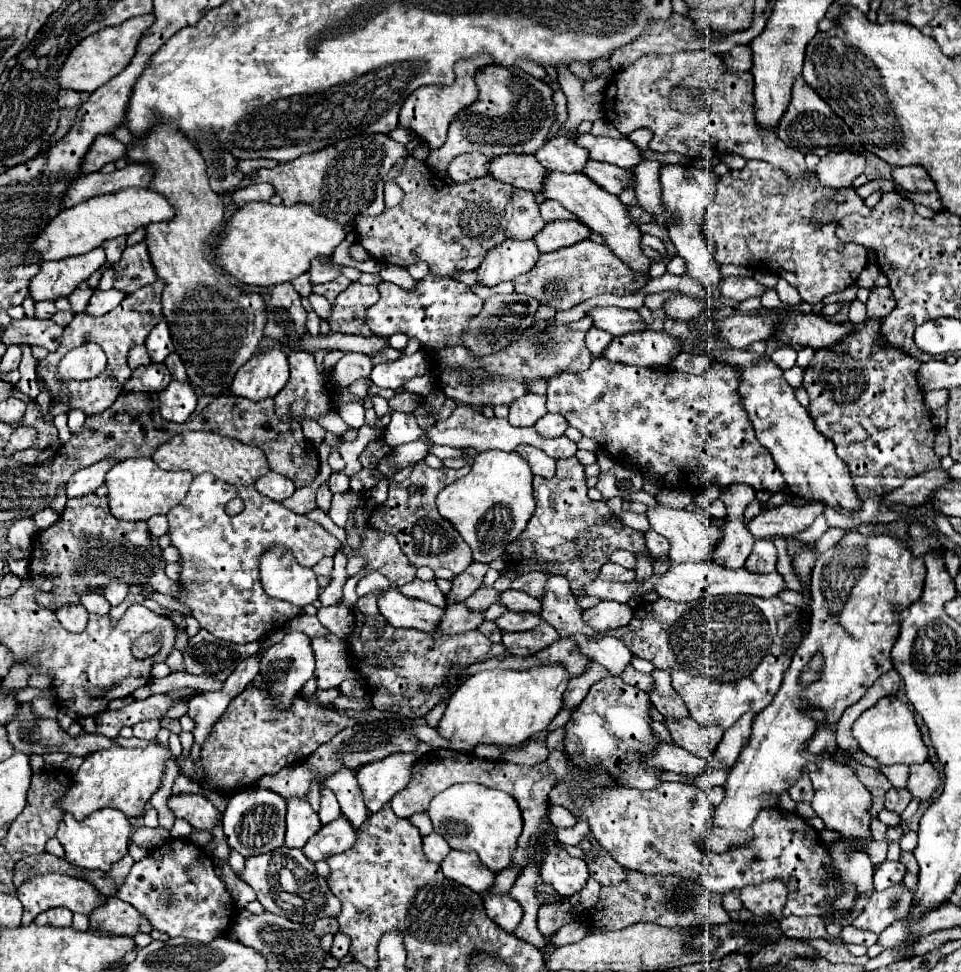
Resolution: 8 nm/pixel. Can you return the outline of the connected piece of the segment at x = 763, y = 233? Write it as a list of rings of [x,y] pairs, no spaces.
[[[749,160],[743,170],[731,170],[721,176],[715,196],[717,198],[705,212],[703,232],[707,240],[717,246],[715,260],[719,260],[719,264],[759,264],[759,268],[771,268],[781,278],[785,278],[809,304],[819,304],[827,294],[841,292],[847,286],[855,284],[867,264],[867,248],[861,248],[859,244],[845,244],[835,236],[837,222],[843,216],[853,212],[869,216],[869,208],[853,188],[825,188],[815,176],[811,176],[809,180],[791,182],[779,168],[767,162]]]

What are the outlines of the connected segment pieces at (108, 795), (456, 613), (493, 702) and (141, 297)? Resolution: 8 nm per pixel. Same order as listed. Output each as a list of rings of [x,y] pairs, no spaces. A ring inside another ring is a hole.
[[[151,742],[145,748],[113,746],[107,750],[97,750],[85,758],[79,772],[75,774],[75,784],[69,788],[69,792],[59,802],[59,806],[65,812],[71,812],[77,820],[105,806],[119,808],[129,818],[141,816],[145,810],[145,804],[161,788],[165,766],[171,758],[173,758],[173,752],[169,744],[163,746],[161,742]]]
[[[463,602],[449,604],[445,608],[443,618],[437,622],[437,626],[435,626],[435,630],[431,634],[435,634],[435,636],[463,634],[463,632],[469,632],[469,630],[479,628],[481,622],[483,622],[483,612],[479,612],[479,614],[469,612]]]
[[[547,664],[529,670],[487,670],[477,672],[451,696],[447,702],[445,714],[437,726],[439,732],[445,732],[453,738],[453,750],[473,750],[477,744],[495,744],[495,746],[519,746],[529,740],[533,734],[547,730],[551,720],[563,708],[563,694],[567,690],[571,676],[563,664]]]
[[[157,280],[149,286],[143,286],[137,292],[129,294],[113,312],[99,316],[99,318],[89,316],[89,314],[75,314],[75,318],[71,320],[71,324],[63,332],[63,340],[61,340],[59,350],[53,354],[47,354],[47,358],[37,364],[37,378],[39,378],[39,382],[43,382],[43,386],[47,388],[49,396],[55,404],[65,404],[67,412],[81,410],[87,416],[93,416],[93,414],[103,414],[117,400],[117,396],[123,392],[123,386],[131,378],[131,370],[127,366],[127,352],[137,344],[145,344],[149,332],[163,318],[163,312],[161,312],[163,288],[165,288],[163,280]],[[87,342],[99,344],[103,348],[103,352],[107,354],[105,372],[101,372],[93,380],[61,384],[61,380],[57,380],[57,376],[53,372],[53,368],[57,366],[57,360],[61,360],[61,356],[65,356],[71,348],[87,344]]]

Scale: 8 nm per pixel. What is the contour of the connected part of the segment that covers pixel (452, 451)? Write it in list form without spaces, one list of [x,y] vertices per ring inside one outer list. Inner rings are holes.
[[[434,445],[429,450],[431,450],[431,454],[435,454],[441,460],[445,460],[445,458],[455,458],[455,460],[463,458],[463,450],[457,450],[457,448],[451,448],[451,446]]]

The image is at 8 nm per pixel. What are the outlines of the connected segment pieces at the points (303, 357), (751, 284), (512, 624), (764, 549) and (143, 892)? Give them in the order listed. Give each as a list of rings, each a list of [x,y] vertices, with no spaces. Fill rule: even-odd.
[[[290,352],[289,382],[285,388],[275,396],[277,414],[283,416],[283,420],[295,420],[289,414],[289,406],[297,398],[307,400],[307,416],[317,418],[321,412],[331,410],[331,396],[327,386],[321,384],[321,376],[317,374],[314,356],[306,352]]]
[[[725,278],[723,284],[721,284],[721,292],[727,296],[727,298],[733,298],[737,302],[743,302],[751,296],[763,296],[765,294],[765,286],[759,284],[755,278]]]
[[[505,612],[503,616],[499,616],[495,620],[495,624],[501,630],[507,632],[523,632],[523,630],[531,630],[541,622],[541,616],[537,612]]]
[[[755,540],[753,552],[745,562],[745,568],[751,572],[775,572],[777,550],[771,540]]]
[[[169,840],[155,848],[153,854],[135,862],[115,896],[141,912],[155,930],[171,938],[183,936],[197,942],[211,942],[227,936],[235,914],[231,892],[215,874],[213,860],[191,840]]]

